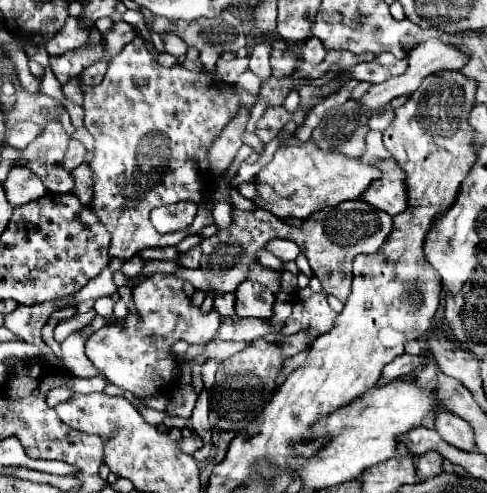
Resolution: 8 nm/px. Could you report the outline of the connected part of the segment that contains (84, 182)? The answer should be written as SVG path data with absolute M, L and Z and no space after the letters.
M88 164L78 166L76 170L72 170L72 176L74 176L72 194L78 196L78 200L84 206L88 206L92 200L92 170L90 170L90 166Z

